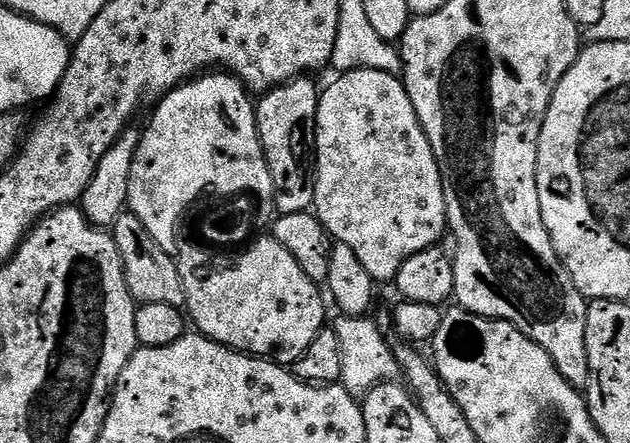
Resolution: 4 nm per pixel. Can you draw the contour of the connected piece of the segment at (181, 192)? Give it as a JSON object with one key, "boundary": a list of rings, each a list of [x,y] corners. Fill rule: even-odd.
{"boundary":[[[210,71],[179,85],[153,106],[150,126],[141,130],[132,159],[132,179],[128,179],[126,204],[129,212],[144,223],[148,235],[152,235],[152,239],[156,239],[166,253],[177,254],[180,244],[178,220],[182,212],[207,195],[224,195],[230,193],[230,189],[254,189],[254,193],[262,193],[262,201],[266,201],[266,205],[274,205],[276,190],[272,171],[258,134],[256,105],[250,100],[251,94],[237,77],[226,71]]]}

